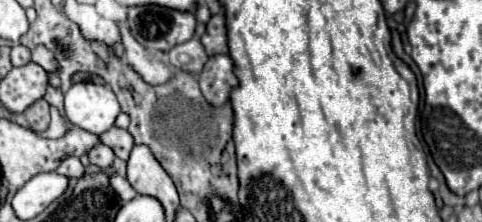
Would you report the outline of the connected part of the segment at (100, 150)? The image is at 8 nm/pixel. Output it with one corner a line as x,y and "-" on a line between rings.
97,145
95,149
89,151
91,163
97,165
97,167
101,167
101,169
109,169
109,167
113,165
115,157
117,157
117,155
115,155
115,153
111,151
111,147
107,147
107,145

